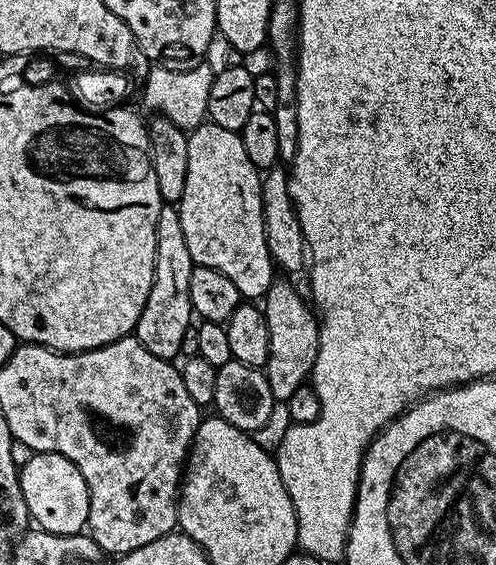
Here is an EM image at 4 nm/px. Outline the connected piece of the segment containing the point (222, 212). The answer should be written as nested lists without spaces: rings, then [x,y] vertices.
[[[206,120],[188,131],[188,136],[187,188],[183,188],[183,196],[177,206],[179,224],[183,224],[183,237],[187,240],[187,252],[191,252],[191,260],[196,265],[223,272],[223,276],[227,276],[227,280],[231,280],[231,284],[239,288],[242,299],[264,299],[275,281],[275,263],[265,238],[261,207],[262,175],[251,164],[238,131],[219,128],[219,124]]]

